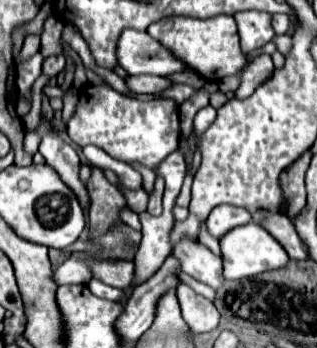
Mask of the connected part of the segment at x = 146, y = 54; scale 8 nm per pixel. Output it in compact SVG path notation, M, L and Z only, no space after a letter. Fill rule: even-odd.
M125 29L117 43L119 65L129 75L161 75L169 77L175 73L189 71L189 67L177 59L165 45L153 39L149 33Z

